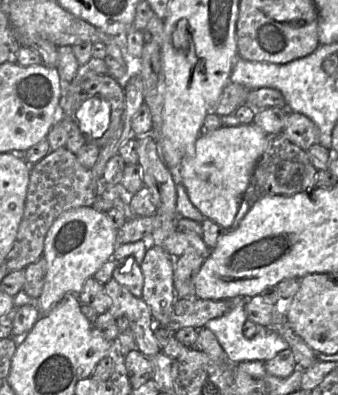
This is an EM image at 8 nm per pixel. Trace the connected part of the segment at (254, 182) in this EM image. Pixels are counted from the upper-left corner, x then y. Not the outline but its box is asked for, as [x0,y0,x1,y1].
[224,132,318,230]

